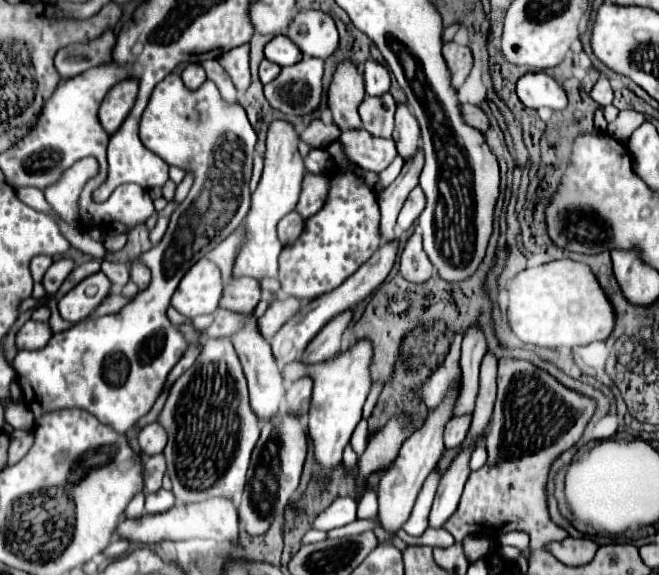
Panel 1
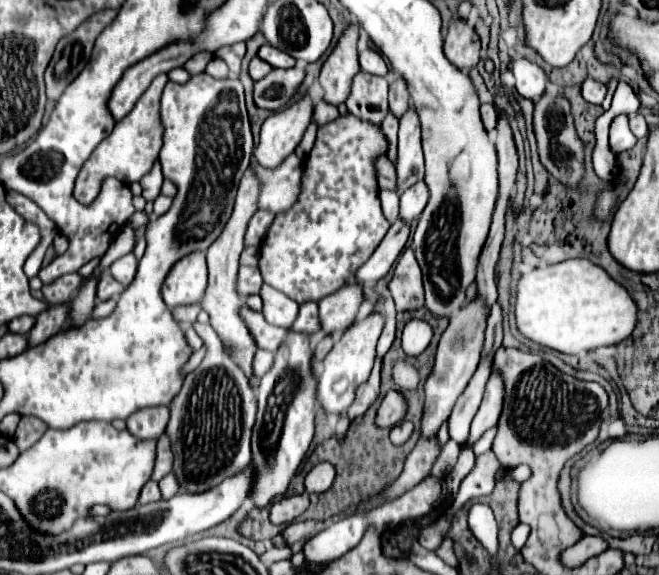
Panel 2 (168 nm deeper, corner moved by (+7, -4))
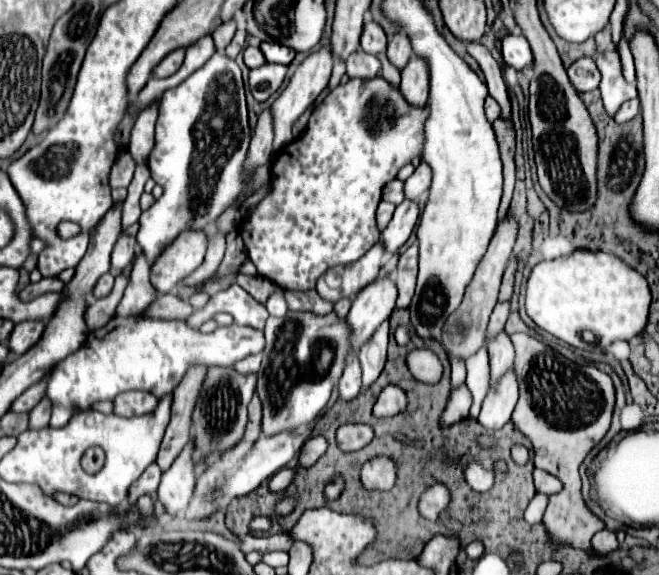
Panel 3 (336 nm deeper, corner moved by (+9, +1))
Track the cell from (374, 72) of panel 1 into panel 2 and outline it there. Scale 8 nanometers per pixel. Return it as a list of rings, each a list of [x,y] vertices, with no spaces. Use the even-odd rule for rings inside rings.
[[[366,48],[360,54],[360,66],[362,66],[362,70],[372,72],[372,74],[384,74],[386,76],[390,72],[384,56],[378,50],[372,50],[372,48]]]

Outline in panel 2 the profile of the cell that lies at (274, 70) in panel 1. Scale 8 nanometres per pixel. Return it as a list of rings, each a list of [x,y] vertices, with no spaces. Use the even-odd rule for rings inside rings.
[[[252,58],[252,62],[250,62],[250,76],[252,76],[252,80],[260,80],[260,78],[264,78],[268,72],[272,70],[272,66],[268,64],[268,62],[264,62],[262,58]]]

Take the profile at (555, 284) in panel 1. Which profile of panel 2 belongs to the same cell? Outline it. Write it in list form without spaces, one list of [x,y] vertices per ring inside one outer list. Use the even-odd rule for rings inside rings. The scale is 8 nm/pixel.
[[[572,258],[524,274],[516,294],[516,324],[528,338],[564,354],[582,354],[626,340],[638,322],[638,306],[630,292],[602,266]]]

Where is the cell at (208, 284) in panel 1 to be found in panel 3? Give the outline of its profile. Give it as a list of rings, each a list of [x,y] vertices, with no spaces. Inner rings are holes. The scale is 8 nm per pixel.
[[[186,231],[164,249],[164,255],[150,267],[150,283],[158,293],[170,293],[182,279],[192,275],[204,261],[208,237],[204,231]]]

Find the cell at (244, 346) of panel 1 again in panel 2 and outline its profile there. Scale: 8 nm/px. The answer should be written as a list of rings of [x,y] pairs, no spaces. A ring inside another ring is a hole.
[[[248,166],[248,170],[244,172],[244,176],[240,180],[240,186],[238,186],[234,212],[232,212],[230,220],[226,222],[222,234],[206,250],[208,286],[206,286],[206,292],[202,296],[202,302],[200,302],[202,308],[210,316],[212,328],[218,332],[220,340],[232,348],[234,360],[238,362],[238,366],[242,366],[242,370],[246,370],[246,376],[250,378],[254,388],[258,388],[258,380],[252,376],[252,358],[256,352],[256,342],[250,338],[250,332],[246,330],[246,324],[242,322],[242,318],[238,318],[238,310],[244,306],[244,298],[240,298],[236,292],[236,274],[238,274],[238,258],[240,258],[240,252],[244,248],[244,232],[248,226],[248,220],[258,210],[258,194],[260,194],[260,178],[252,170],[252,166]]]

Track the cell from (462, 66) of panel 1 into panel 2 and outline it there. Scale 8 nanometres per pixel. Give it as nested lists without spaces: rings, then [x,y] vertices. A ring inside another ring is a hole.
[[[456,18],[450,24],[448,36],[444,40],[444,52],[454,66],[468,70],[480,60],[480,36],[478,32],[462,18]]]

